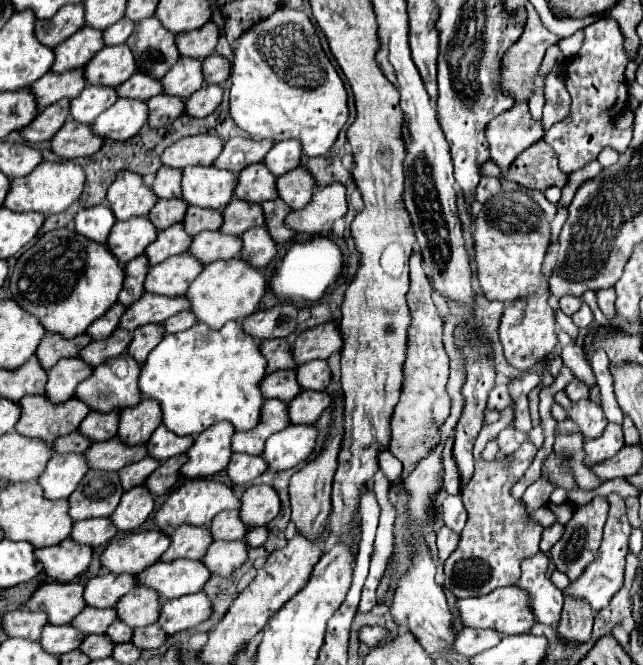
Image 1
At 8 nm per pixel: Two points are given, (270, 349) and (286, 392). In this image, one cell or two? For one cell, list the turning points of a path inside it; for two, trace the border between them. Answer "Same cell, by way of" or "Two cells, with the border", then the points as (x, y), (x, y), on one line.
Two cells, with the border (266, 374), (272, 374), (273, 372), (277, 372), (277, 370), (280, 369), (296, 369)

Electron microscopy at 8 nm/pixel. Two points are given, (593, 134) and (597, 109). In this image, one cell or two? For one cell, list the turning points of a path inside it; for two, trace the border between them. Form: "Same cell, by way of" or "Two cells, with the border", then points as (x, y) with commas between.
Same cell, by way of (595, 120)

